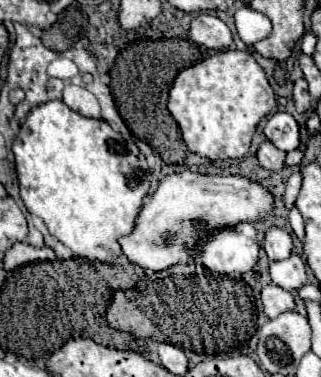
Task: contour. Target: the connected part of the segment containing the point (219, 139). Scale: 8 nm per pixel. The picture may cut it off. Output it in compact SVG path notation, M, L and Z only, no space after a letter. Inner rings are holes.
M226 50L214 56L204 58L196 66L184 68L170 88L168 110L178 122L182 130L182 138L190 152L196 152L210 160L226 160L226 158L242 158L246 156L252 136L256 132L256 124L276 108L276 96L272 86L266 80L264 70L248 50Z

